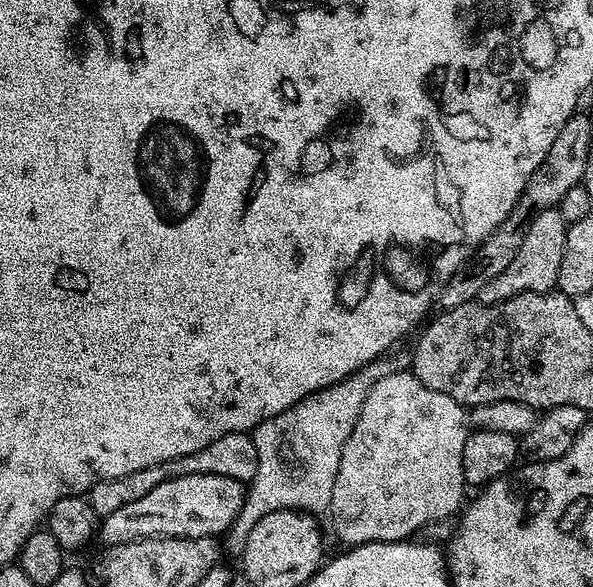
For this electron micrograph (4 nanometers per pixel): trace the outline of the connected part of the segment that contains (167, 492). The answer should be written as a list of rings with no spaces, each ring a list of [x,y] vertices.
[[[199,471],[162,481],[162,485],[154,485],[154,489],[138,497],[138,501],[130,501],[130,505],[122,505],[122,509],[114,509],[114,513],[103,516],[98,523],[98,539],[104,545],[112,546],[133,543],[135,539],[211,539],[223,536],[238,517],[246,494],[245,484],[230,476],[228,473]]]

